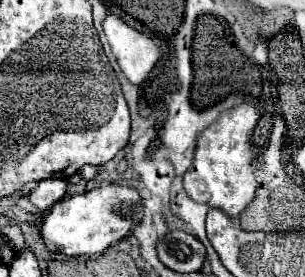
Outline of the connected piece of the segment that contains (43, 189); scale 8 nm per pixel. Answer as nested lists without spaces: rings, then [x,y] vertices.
[[[51,178],[51,180],[43,180],[39,182],[39,186],[29,194],[29,200],[41,208],[41,210],[49,210],[53,208],[59,200],[65,198],[69,188],[67,180],[59,180],[59,178]]]

